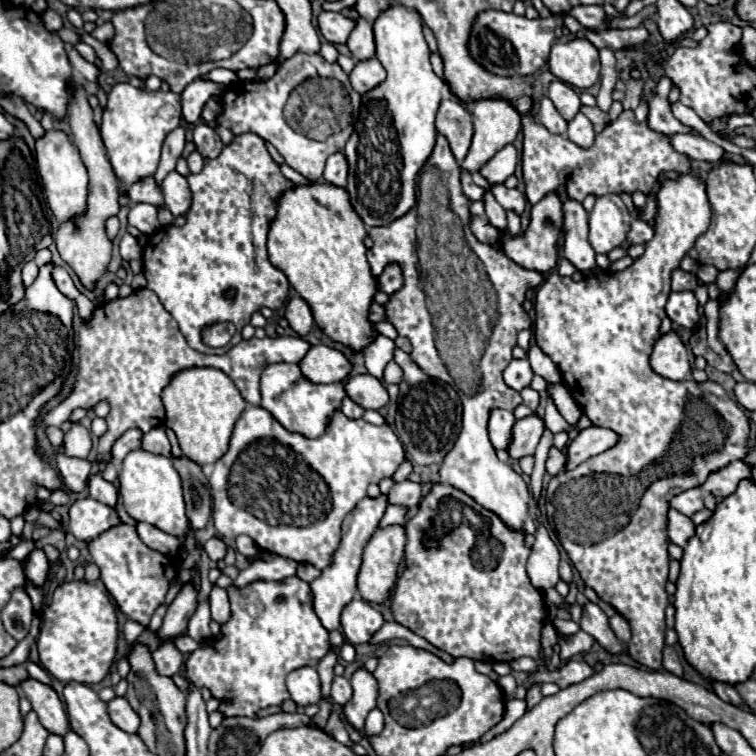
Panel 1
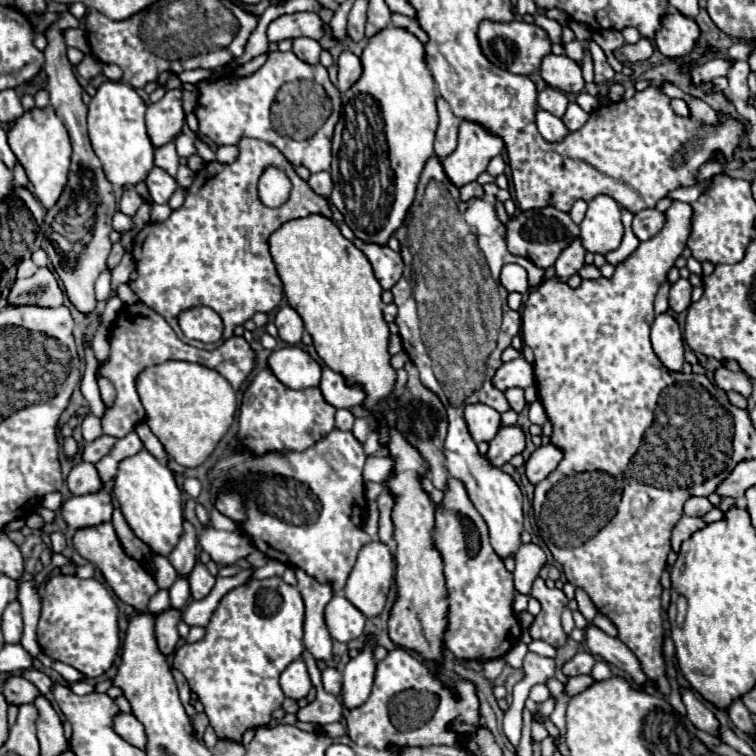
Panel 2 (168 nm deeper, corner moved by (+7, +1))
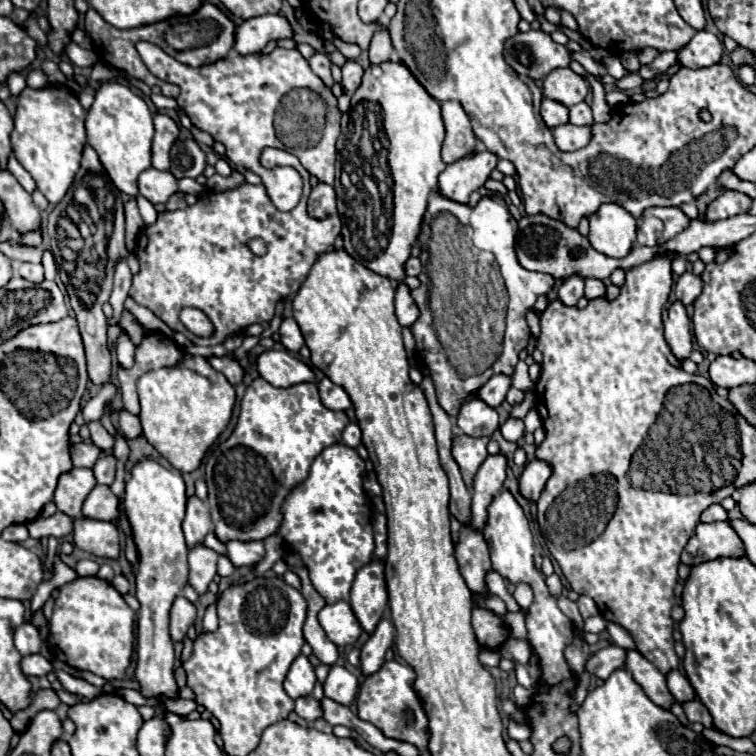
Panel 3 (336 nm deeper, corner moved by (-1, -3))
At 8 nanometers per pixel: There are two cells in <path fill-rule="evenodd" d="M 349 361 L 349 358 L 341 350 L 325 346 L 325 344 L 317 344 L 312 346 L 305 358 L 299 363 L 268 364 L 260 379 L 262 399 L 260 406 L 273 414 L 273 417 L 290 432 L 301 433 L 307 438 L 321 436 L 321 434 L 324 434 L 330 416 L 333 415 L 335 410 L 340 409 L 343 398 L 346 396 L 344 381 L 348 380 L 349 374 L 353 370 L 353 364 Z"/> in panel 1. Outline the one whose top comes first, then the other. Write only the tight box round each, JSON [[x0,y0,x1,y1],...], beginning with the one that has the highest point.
[[298,344,353,384],[260,362,346,438]]

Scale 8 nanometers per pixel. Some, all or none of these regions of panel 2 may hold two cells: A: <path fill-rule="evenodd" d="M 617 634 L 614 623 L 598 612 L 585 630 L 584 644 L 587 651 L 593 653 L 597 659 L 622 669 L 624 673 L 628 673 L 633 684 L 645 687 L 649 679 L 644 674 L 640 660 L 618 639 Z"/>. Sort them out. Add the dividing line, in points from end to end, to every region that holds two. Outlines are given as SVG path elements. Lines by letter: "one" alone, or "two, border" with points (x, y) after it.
A: two, border (592, 622), (607, 634), (616, 636)

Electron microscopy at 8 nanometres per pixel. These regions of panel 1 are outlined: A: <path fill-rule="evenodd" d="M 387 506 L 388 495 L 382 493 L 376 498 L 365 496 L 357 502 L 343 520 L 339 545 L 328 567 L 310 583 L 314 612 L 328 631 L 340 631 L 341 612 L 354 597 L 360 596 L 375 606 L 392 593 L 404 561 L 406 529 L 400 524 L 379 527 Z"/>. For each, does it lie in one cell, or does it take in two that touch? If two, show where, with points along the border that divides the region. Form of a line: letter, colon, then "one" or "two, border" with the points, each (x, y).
A: two, border (378, 526), (362, 549), (361, 562), (356, 575), (358, 595)

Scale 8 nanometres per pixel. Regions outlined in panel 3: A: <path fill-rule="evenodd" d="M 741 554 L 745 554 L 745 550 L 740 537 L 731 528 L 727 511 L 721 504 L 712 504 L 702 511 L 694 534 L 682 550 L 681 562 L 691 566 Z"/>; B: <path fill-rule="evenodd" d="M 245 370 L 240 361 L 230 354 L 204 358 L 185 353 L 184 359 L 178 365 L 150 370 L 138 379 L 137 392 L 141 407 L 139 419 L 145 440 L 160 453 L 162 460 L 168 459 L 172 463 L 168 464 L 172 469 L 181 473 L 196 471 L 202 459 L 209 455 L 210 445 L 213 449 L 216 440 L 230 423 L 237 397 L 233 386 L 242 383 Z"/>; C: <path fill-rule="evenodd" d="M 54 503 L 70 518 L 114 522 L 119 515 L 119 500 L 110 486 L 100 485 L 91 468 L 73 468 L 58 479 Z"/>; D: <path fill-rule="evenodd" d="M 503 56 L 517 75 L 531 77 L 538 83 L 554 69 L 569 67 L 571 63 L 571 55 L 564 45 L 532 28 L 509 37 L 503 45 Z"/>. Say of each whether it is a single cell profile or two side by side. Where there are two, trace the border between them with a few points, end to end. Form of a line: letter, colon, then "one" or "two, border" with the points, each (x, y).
A: two, border (727, 520), (713, 521), (699, 522)
B: two, border (207, 358), (207, 362), (218, 370), (232, 386)
C: two, border (97, 484), (81, 504), (80, 512), (82, 516)
D: one

